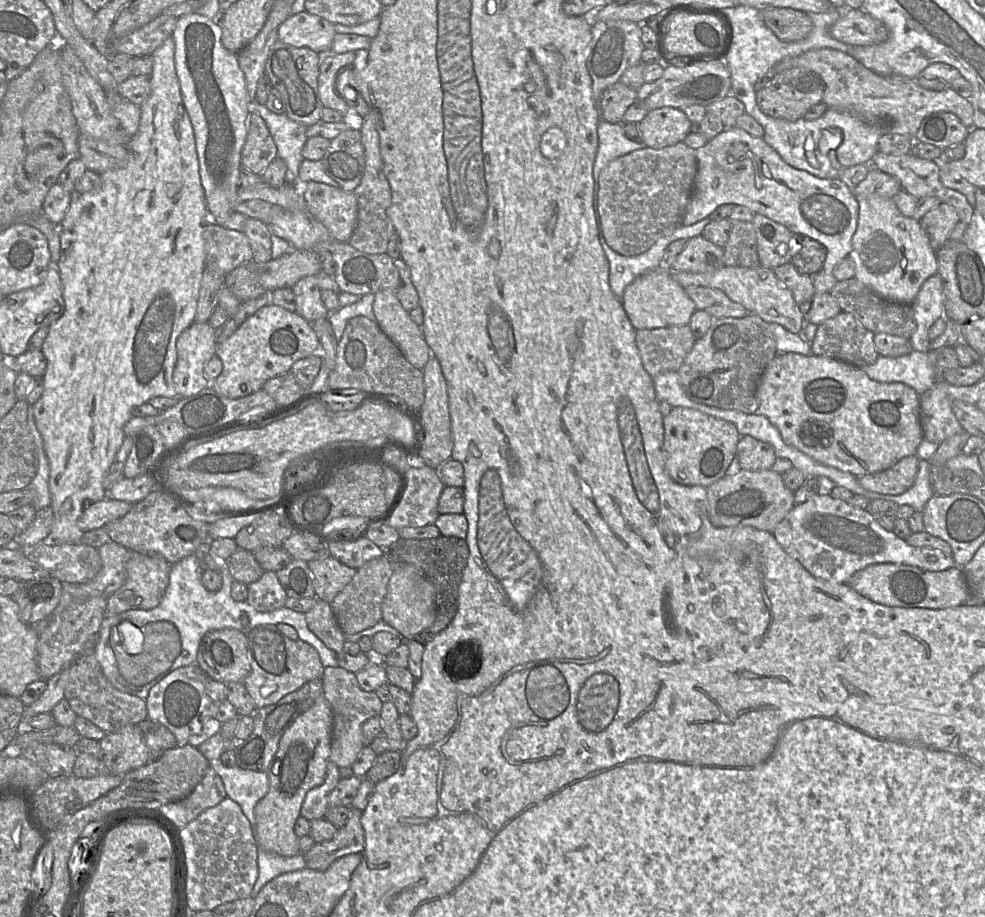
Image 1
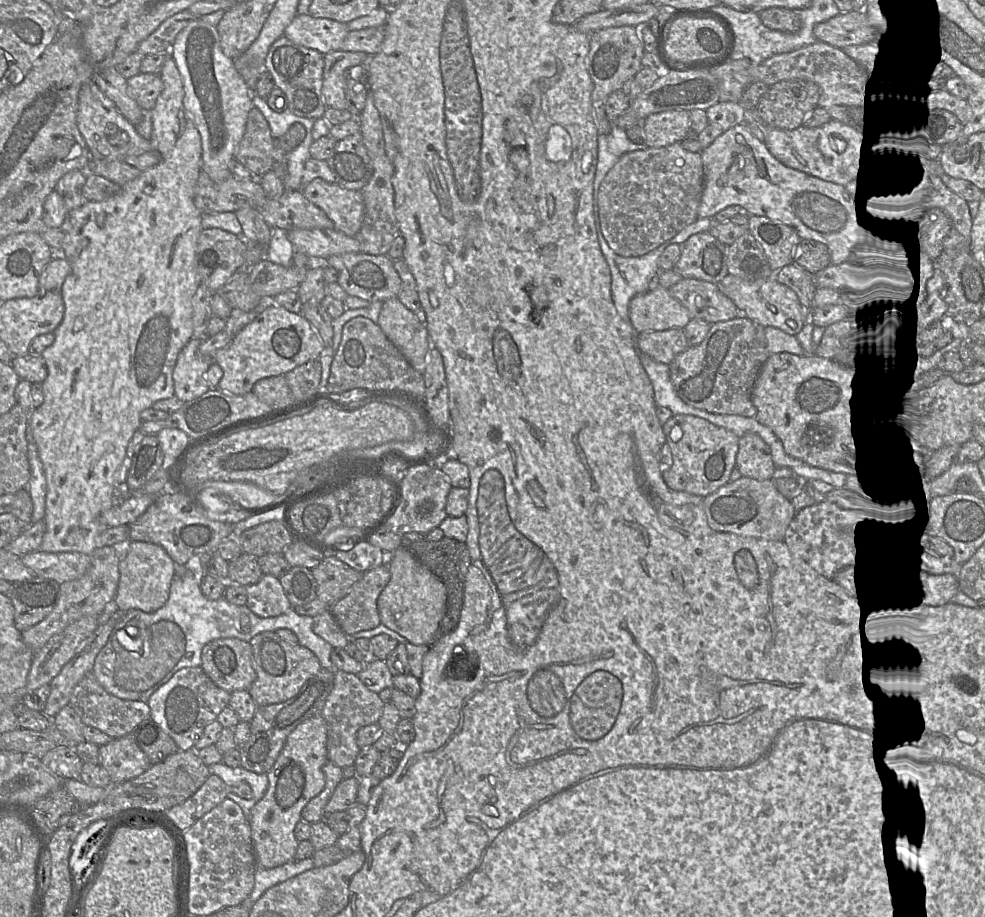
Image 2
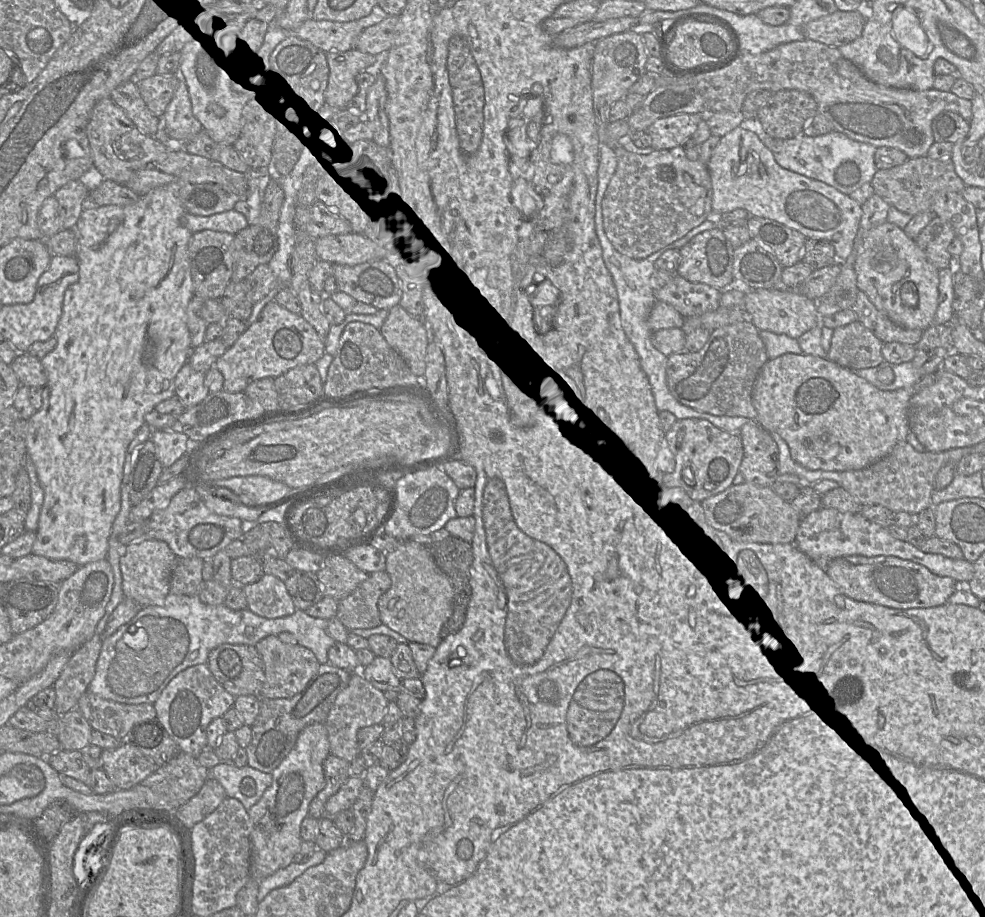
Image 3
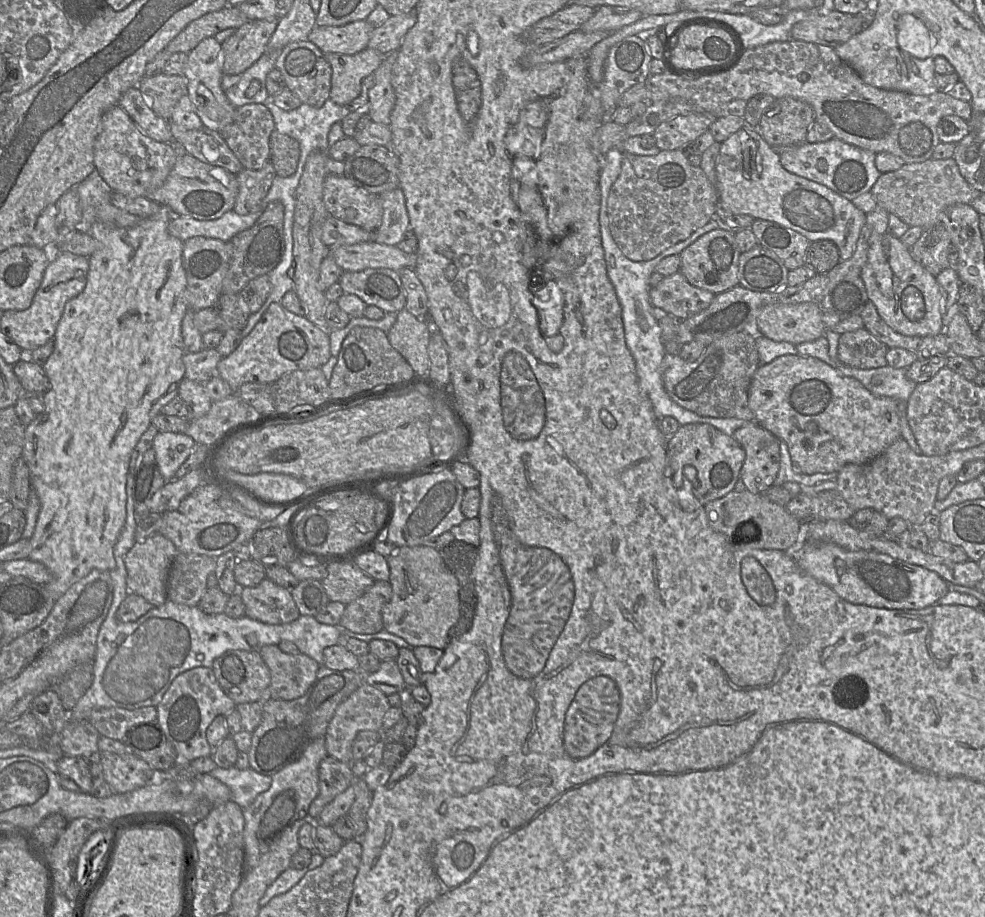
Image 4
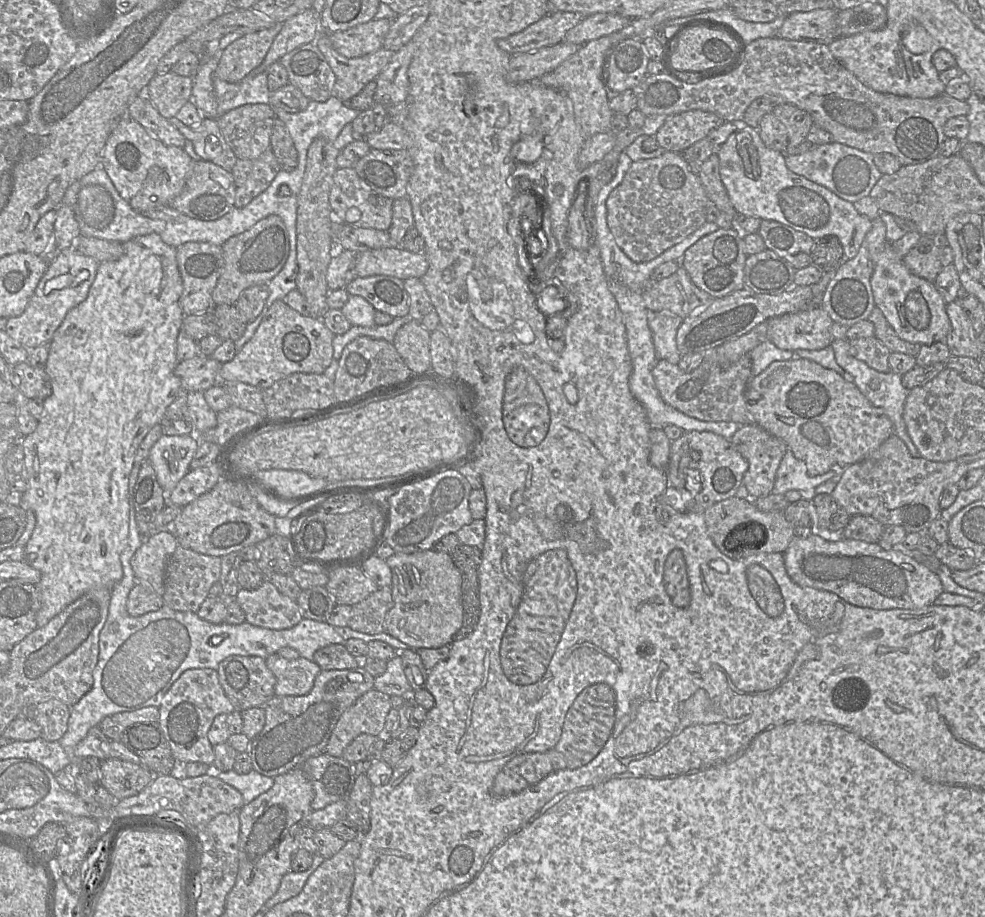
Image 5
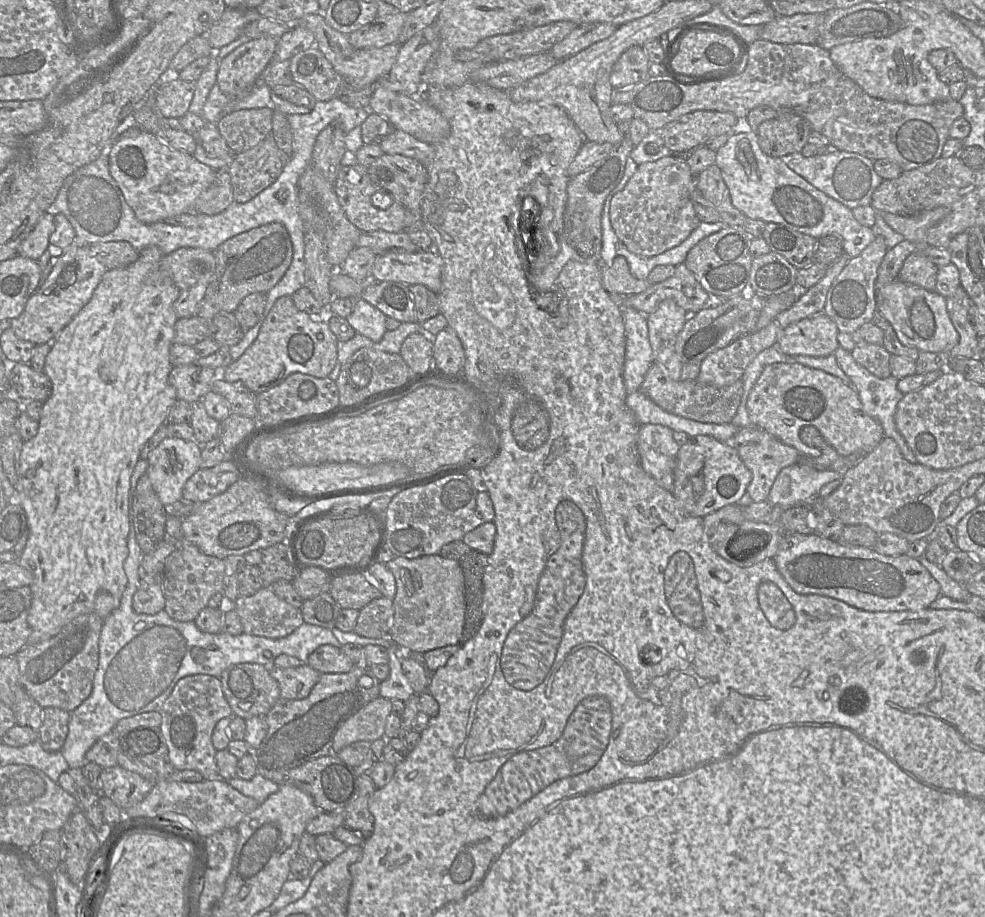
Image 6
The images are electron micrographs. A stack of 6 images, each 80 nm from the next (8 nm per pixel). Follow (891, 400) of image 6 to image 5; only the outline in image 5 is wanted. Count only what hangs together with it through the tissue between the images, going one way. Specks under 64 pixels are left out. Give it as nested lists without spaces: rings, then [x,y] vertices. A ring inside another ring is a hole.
[[[833,339],[831,343],[837,364],[850,374],[850,380],[855,383],[861,393],[875,407],[882,408],[894,425],[894,434],[897,435],[907,446],[913,457],[921,457],[918,449],[911,440],[903,419],[904,404],[909,394],[908,389],[902,385],[902,376],[889,371],[879,372],[867,366],[864,362],[854,358],[849,349],[849,340]]]

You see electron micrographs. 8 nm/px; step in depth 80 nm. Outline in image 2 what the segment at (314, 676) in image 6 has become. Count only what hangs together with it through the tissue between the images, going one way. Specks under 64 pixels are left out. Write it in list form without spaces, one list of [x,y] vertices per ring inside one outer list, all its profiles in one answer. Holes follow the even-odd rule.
[[[265,631],[254,636],[249,644],[252,648],[253,668],[256,679],[247,690],[258,706],[277,704],[295,696],[302,686],[314,675],[321,671],[322,667],[315,654],[299,643],[292,645],[282,640],[275,631]]]

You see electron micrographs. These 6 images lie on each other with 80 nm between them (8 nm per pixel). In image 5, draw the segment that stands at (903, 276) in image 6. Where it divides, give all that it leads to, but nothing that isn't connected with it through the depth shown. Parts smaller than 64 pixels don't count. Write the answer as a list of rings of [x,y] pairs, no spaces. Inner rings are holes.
[[[946,232],[922,235],[903,258],[906,268],[912,274],[934,283],[937,275],[943,269],[941,251],[946,245],[949,245]]]

